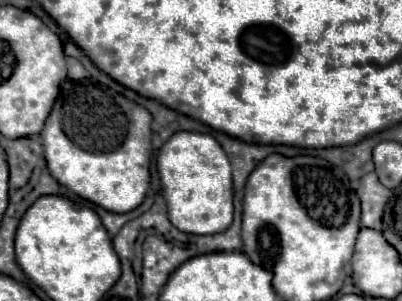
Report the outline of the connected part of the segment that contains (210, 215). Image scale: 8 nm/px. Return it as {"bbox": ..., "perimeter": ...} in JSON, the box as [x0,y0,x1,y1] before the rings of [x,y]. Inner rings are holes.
{"bbox":[156,132,234,234],"perimeter":[[[176,132],[160,148],[156,166],[168,204],[168,218],[178,230],[190,234],[216,234],[232,224],[234,206],[230,162],[216,138],[200,132]]]}

